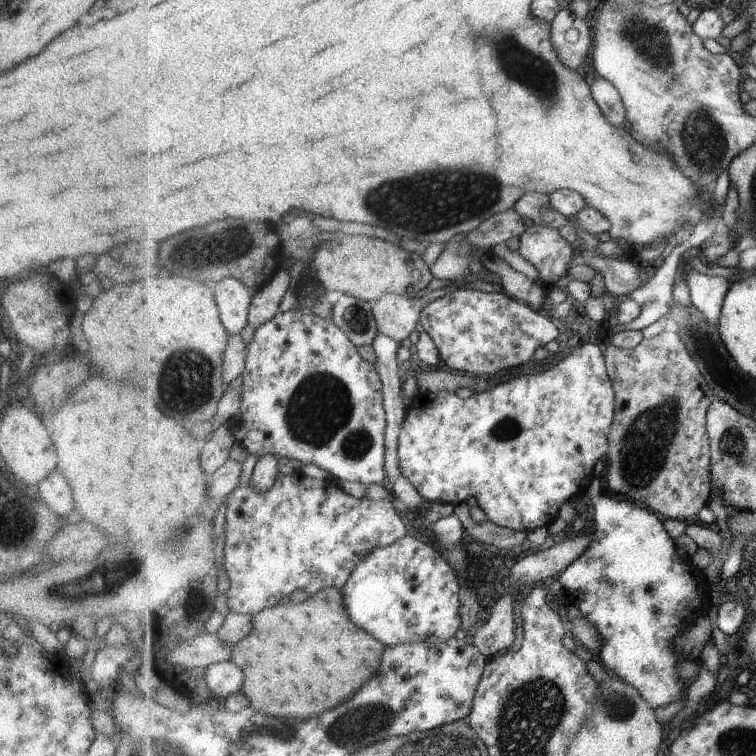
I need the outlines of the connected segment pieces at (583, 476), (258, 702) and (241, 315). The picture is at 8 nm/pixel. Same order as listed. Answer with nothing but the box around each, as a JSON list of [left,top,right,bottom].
[[399,340,617,531],[231,588,386,718],[213,278,254,336]]

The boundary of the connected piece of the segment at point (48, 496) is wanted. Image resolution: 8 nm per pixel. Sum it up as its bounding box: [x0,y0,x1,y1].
[37,472,74,519]

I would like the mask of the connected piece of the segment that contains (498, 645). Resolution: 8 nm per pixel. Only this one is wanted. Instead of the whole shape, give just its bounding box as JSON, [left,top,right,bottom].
[468,592,523,658]

